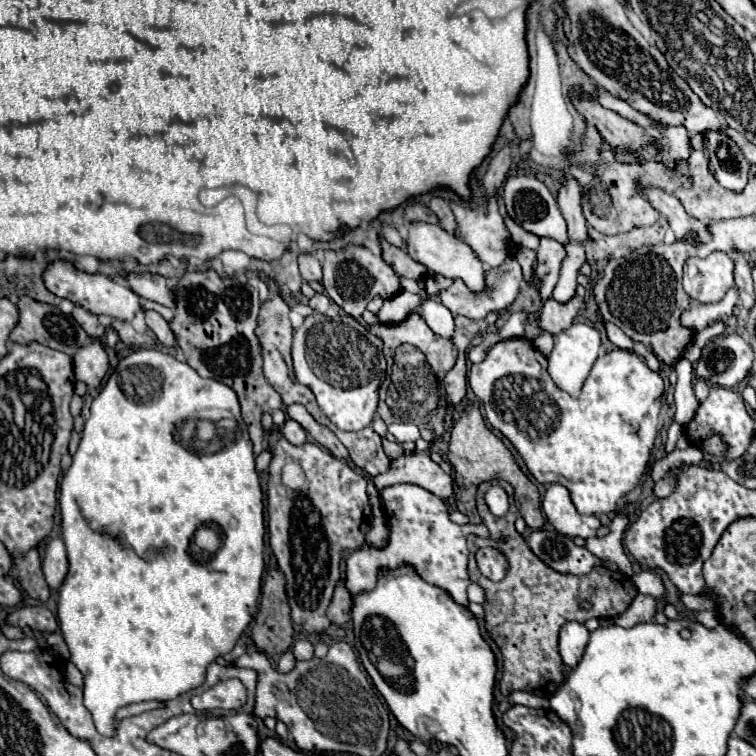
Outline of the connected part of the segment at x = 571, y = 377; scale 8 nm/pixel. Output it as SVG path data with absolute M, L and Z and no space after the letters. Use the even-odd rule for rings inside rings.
M574 323L572 327L568 327L566 331L562 331L556 339L554 339L554 349L548 355L548 373L554 379L554 383L566 391L572 397L580 395L580 389L584 385L584 381L590 375L590 369L600 353L600 345L602 345L602 333L588 325L588 323Z

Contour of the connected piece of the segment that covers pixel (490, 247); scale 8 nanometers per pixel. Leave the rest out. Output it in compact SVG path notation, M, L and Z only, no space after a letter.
M480 199L476 205L462 203L462 201L452 201L452 211L454 211L456 223L458 223L456 237L460 241L468 243L476 251L476 255L480 255L480 259L486 263L486 267L500 267L512 255L512 237L510 237L508 227L504 225L502 215L498 213L496 199L490 199L488 207L486 207L484 199Z

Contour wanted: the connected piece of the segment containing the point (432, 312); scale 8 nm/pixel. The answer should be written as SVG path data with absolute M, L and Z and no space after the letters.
M430 297L424 299L422 315L424 315L428 327L436 335L446 337L446 339L452 337L452 333L454 333L454 317L452 317L452 313L438 299L430 299Z

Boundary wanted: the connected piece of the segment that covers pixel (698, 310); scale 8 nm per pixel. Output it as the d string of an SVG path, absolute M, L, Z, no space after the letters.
M730 289L726 293L726 297L718 303L710 303L710 305L700 305L700 303L692 303L680 317L682 327L686 329L694 329L700 331L704 327L710 327L718 321L726 323L728 317L732 315L732 307L738 303L738 295L736 289Z

